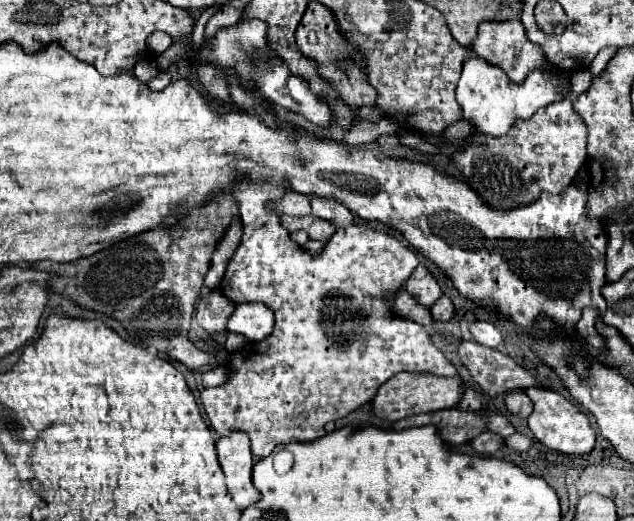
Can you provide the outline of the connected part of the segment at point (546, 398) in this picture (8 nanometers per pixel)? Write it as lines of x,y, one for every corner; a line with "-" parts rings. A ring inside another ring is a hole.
529,388
525,390
533,402
533,412
527,418
531,432
535,434
535,438
545,444
551,450
557,450
561,454
589,454
595,446
595,430
591,428
589,418
577,410
567,398
563,398
561,394
553,392
553,390
545,390
545,388

